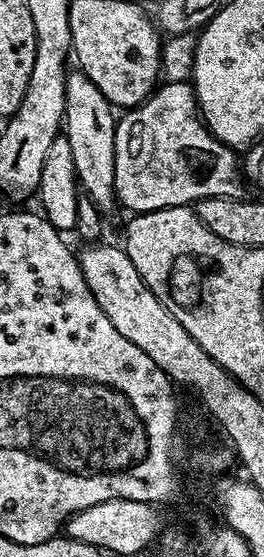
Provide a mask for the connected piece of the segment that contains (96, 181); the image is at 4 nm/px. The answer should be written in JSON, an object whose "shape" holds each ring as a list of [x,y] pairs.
{"shape":[[[71,70],[65,82],[65,135],[73,150],[73,164],[79,175],[82,191],[96,204],[100,212],[110,214],[117,208],[115,195],[115,125],[116,109],[97,90],[97,86],[82,70]]]}

